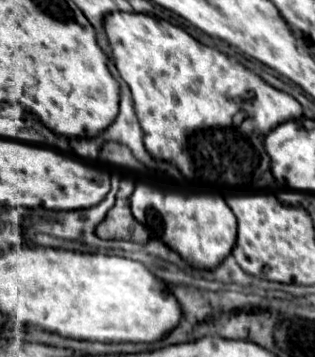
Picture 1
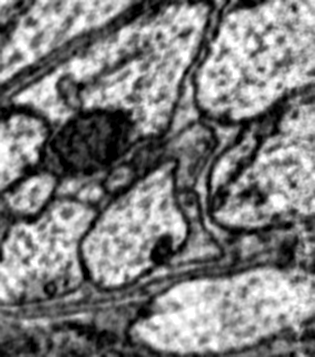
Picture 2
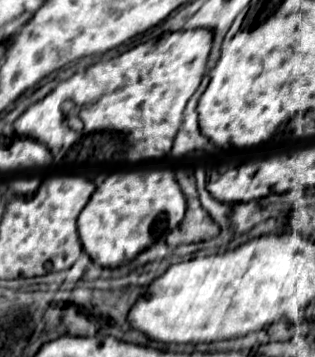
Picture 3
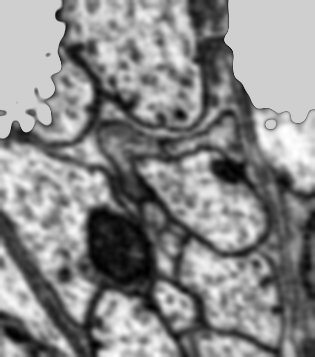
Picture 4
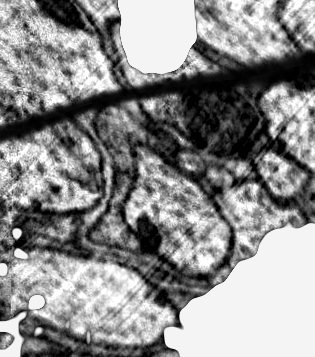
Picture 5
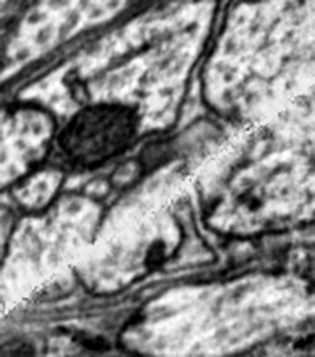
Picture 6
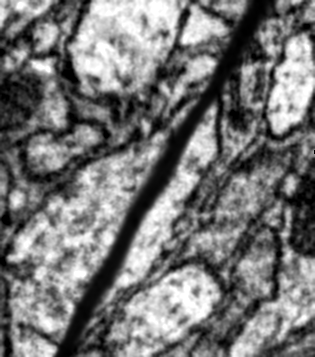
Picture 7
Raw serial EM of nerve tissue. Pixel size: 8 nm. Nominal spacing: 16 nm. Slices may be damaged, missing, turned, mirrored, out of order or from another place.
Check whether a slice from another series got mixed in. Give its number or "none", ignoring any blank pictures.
7

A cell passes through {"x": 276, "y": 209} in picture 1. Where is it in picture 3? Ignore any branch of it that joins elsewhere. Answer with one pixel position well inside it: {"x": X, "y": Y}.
{"x": 35, "y": 232}

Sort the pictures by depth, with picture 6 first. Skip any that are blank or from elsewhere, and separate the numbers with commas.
6, 2, 3, 5, 1, 4

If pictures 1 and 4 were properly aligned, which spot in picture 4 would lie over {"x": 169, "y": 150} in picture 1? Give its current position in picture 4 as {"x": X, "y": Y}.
{"x": 105, "y": 193}

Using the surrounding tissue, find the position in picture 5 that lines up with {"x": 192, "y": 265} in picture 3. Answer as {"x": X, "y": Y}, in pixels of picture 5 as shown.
{"x": 116, "y": 268}

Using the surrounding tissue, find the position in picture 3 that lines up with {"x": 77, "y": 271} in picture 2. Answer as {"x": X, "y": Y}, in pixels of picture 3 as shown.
{"x": 75, "y": 247}

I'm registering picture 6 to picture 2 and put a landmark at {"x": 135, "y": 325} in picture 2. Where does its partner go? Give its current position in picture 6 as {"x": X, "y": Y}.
{"x": 128, "y": 331}

